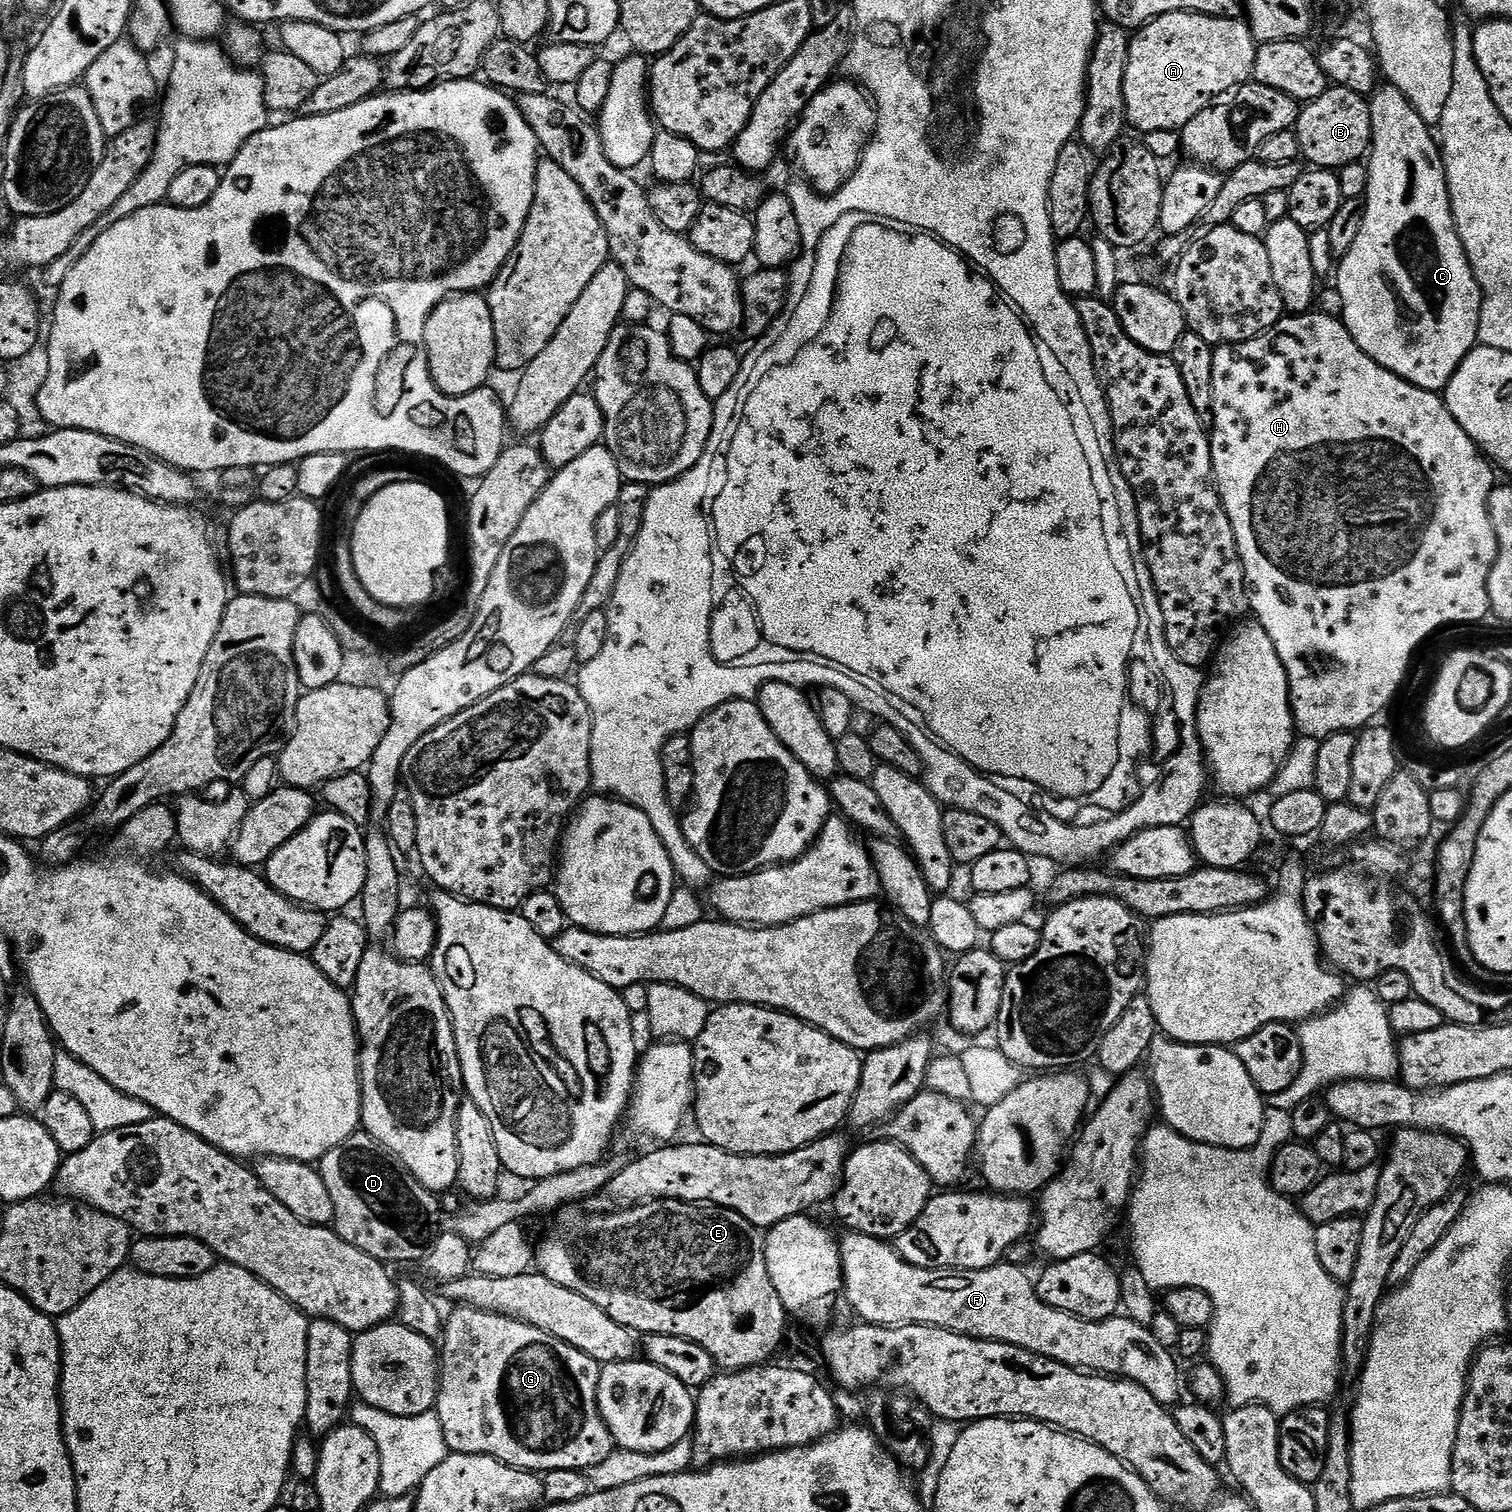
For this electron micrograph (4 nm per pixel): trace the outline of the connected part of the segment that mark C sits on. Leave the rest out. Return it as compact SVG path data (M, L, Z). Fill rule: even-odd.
M1387 82L1381 83L1373 91L1368 100L1368 109L1372 119L1372 147L1366 160L1368 190L1366 199L1363 201L1362 230L1358 230L1358 238L1354 238L1354 246L1350 246L1350 250L1344 256L1339 257L1338 267L1334 272L1336 292L1340 295L1340 308L1344 311L1342 319L1349 334L1354 338L1354 342L1371 360L1378 362L1394 375L1410 381L1415 388L1425 388L1428 392L1439 393L1448 387L1450 378L1456 373L1458 366L1470 355L1472 349L1477 347L1480 339L1480 311L1484 295L1480 289L1480 283L1476 280L1475 274L1472 273L1472 267L1466 258L1462 242L1458 238L1458 230L1454 226L1454 214L1446 182L1444 158L1433 129L1417 114L1414 106L1410 106L1410 102L1404 97L1402 90L1398 90L1393 84Z

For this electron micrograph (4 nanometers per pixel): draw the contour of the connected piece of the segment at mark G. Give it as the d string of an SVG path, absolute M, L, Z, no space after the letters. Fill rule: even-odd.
M462 1304L451 1309L453 1312L447 1313L446 1319L442 1324L442 1341L444 1340L444 1348L442 1344L442 1355L438 1360L438 1387L436 1389L436 1402L434 1405L434 1411L438 1422L442 1426L442 1434L446 1438L446 1446L449 1453L457 1452L458 1454L486 1454L487 1456L493 1456L498 1458L498 1462L502 1462L506 1466L514 1466L515 1468L523 1468L526 1472L534 1472L537 1474L543 1474L546 1472L553 1472L554 1470L587 1470L598 1466L598 1462L603 1462L604 1459L610 1458L610 1454L614 1450L612 1437L608 1434L608 1427L602 1417L600 1417L600 1411L598 1410L598 1382L600 1381L600 1365L594 1358L590 1358L590 1354L582 1354L582 1350L578 1350L574 1346L570 1346L566 1342L562 1342L558 1338L554 1338L554 1334L550 1334L546 1330L538 1330L538 1326L530 1326L526 1322L521 1320L511 1320L509 1316L499 1316L493 1312L479 1312L477 1308L471 1308L469 1304Z

